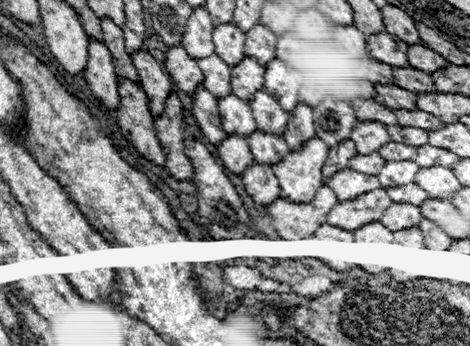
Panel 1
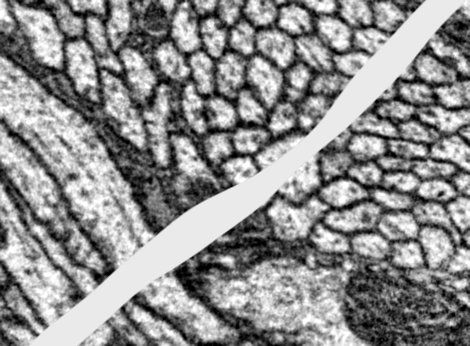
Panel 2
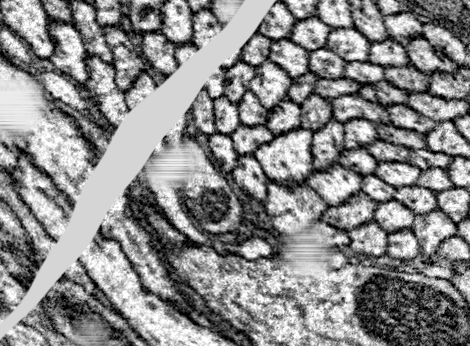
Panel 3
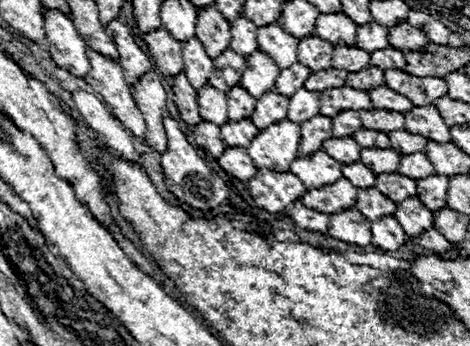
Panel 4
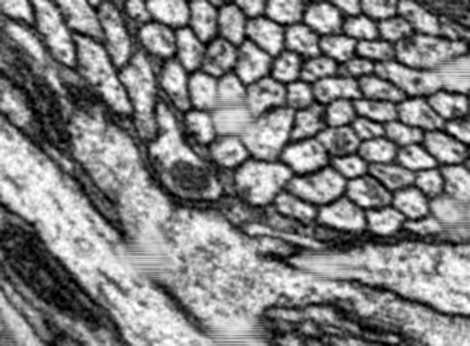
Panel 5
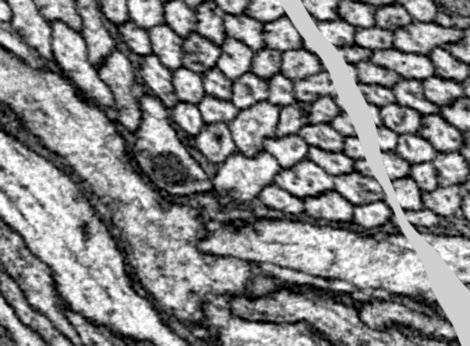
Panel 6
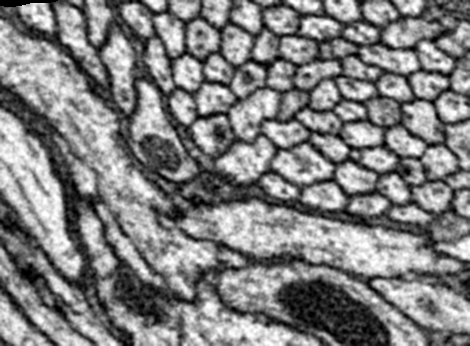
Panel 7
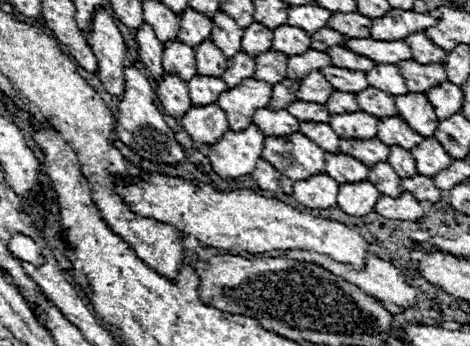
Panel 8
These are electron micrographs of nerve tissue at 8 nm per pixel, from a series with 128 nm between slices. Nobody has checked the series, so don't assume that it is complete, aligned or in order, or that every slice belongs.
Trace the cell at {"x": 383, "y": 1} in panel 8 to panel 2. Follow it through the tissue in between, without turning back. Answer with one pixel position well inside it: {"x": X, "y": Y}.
{"x": 428, "y": 69}

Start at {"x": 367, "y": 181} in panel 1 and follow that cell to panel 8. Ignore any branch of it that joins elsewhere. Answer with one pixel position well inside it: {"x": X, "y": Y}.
{"x": 273, "y": 122}

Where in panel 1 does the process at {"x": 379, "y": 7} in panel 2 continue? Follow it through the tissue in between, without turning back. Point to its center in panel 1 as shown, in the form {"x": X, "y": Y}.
{"x": 397, "y": 22}

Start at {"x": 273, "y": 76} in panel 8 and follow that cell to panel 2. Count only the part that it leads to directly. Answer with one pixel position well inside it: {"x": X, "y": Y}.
{"x": 315, "y": 116}

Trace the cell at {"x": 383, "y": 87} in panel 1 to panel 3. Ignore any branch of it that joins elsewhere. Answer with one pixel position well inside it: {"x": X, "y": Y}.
{"x": 383, "y": 93}

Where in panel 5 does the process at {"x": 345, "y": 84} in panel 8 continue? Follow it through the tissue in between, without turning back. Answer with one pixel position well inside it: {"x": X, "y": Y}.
{"x": 381, "y": 112}

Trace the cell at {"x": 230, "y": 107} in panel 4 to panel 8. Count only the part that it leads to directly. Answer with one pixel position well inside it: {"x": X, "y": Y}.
{"x": 210, "y": 61}

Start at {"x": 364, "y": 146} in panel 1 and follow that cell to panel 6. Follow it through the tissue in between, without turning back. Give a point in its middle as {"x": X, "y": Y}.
{"x": 323, "y": 111}

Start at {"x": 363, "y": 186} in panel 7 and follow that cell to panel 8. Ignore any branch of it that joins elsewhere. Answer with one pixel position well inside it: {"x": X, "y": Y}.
{"x": 342, "y": 168}

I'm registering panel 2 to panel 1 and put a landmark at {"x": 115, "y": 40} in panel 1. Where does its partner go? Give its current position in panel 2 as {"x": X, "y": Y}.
{"x": 107, "y": 52}

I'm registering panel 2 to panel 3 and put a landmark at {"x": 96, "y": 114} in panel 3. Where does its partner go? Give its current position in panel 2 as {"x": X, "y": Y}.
{"x": 102, "y": 114}

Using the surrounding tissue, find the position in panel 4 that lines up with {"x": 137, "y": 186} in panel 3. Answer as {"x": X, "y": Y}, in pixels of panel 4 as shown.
{"x": 124, "y": 176}

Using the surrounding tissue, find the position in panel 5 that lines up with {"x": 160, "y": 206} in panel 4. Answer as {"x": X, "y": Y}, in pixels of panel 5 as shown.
{"x": 162, "y": 208}

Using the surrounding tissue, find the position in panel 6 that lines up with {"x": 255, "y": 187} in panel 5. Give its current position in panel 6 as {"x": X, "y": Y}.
{"x": 249, "y": 191}

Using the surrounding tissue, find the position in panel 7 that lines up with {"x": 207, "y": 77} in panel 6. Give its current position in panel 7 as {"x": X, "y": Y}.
{"x": 215, "y": 72}

